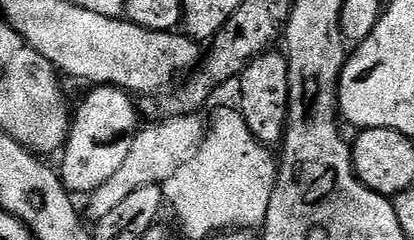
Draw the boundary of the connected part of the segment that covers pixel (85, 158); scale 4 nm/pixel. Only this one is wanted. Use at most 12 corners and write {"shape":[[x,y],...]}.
{"shape":[[97,85],[75,106],[58,164],[91,195],[130,152],[135,100]]}

